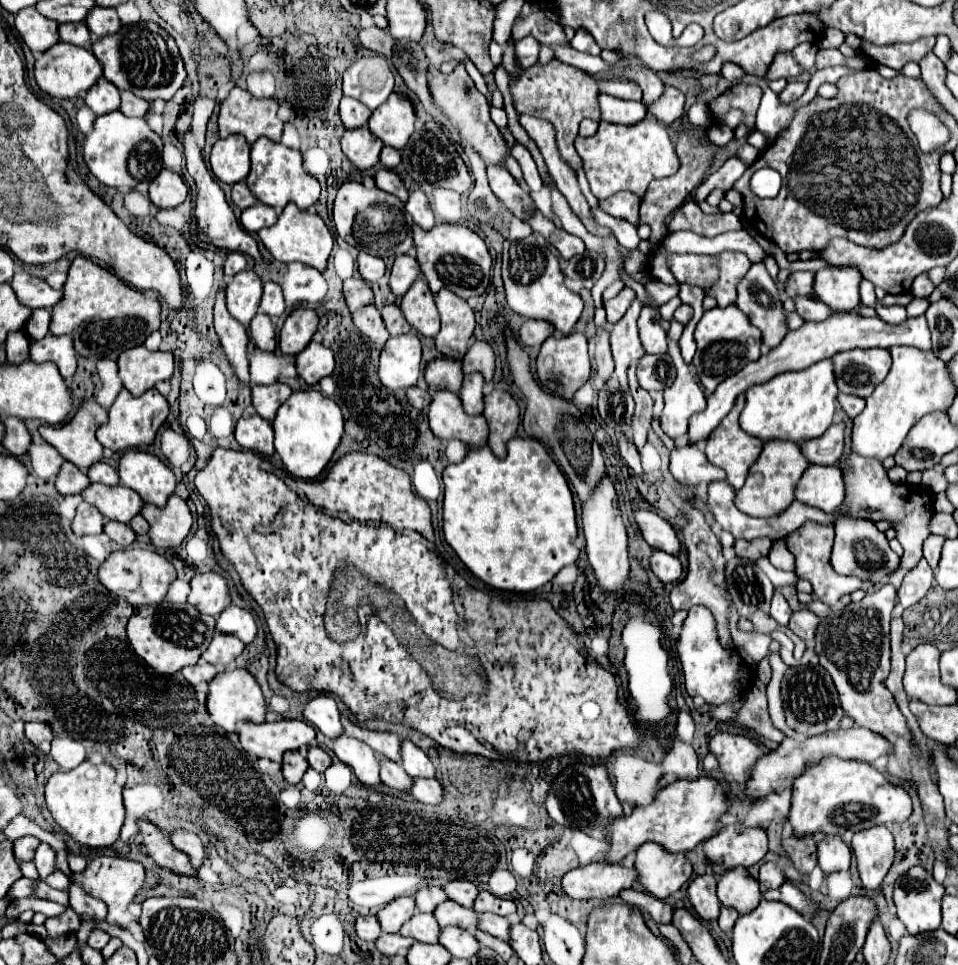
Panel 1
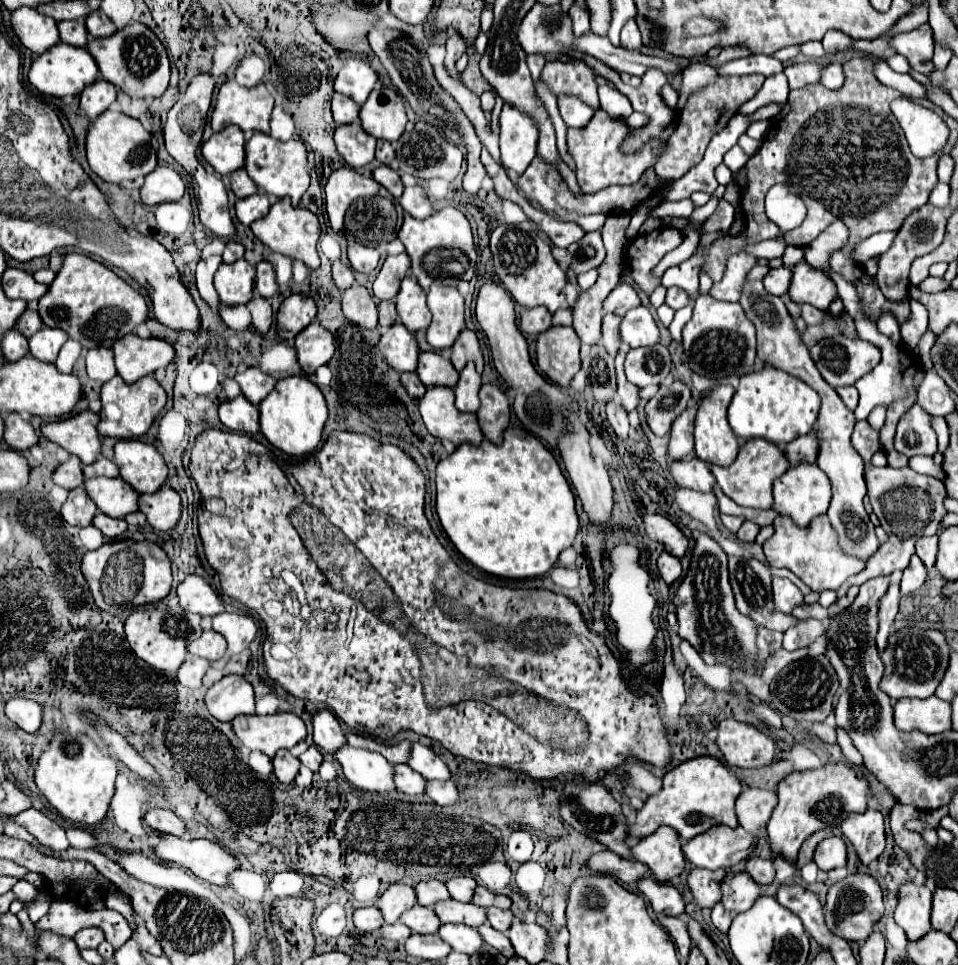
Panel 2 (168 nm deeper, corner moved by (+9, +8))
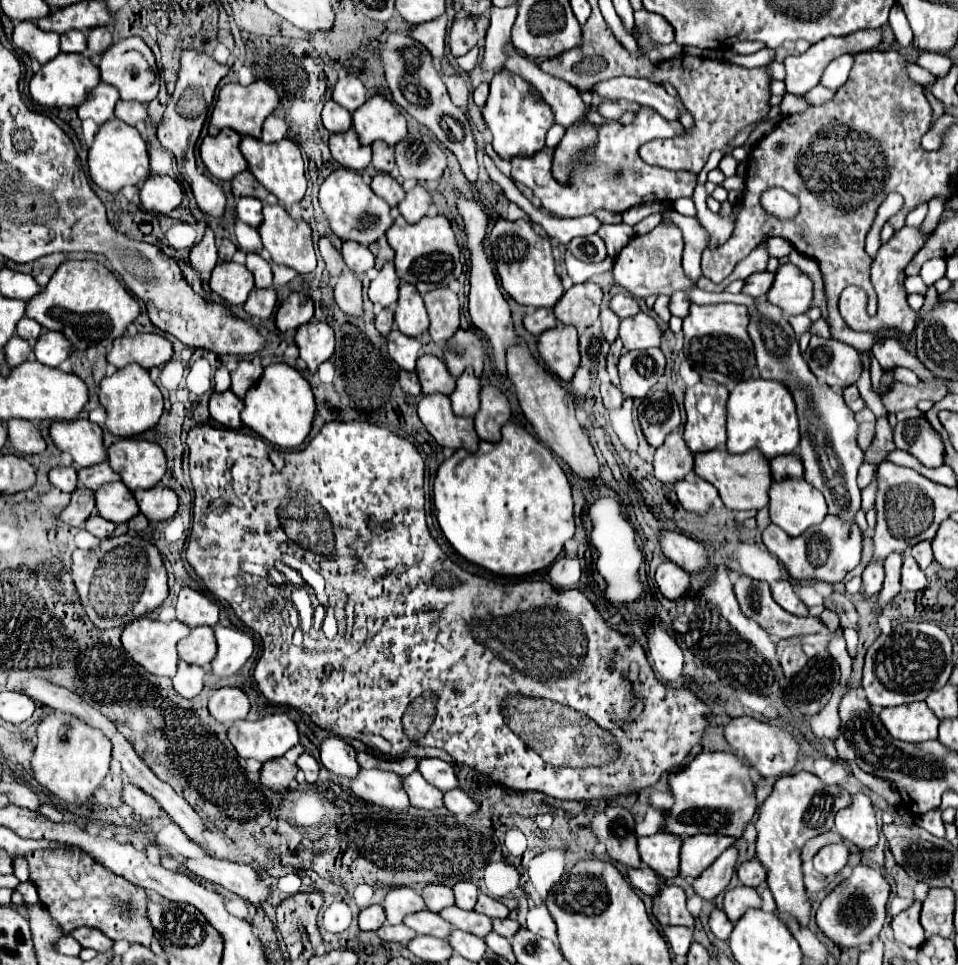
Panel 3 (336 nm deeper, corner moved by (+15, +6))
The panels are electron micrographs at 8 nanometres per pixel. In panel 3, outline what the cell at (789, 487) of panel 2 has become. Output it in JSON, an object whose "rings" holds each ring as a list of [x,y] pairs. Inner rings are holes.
{"rings":[[[803,478],[773,482],[769,496],[771,522],[783,528],[789,536],[801,536],[807,528],[819,524],[827,516],[823,494]]]}

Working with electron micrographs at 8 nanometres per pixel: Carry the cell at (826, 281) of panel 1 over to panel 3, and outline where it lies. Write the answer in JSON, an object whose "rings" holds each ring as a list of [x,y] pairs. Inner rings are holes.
{"rings":[[[785,264],[775,272],[773,288],[767,294],[767,302],[779,306],[789,316],[805,314],[813,300],[813,282],[797,266]]]}

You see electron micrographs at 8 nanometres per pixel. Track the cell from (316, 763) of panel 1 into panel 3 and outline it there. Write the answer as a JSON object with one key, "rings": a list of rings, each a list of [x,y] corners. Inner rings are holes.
{"rings":[[[301,754],[297,760],[299,770],[303,770],[305,780],[307,782],[317,782],[317,774],[319,774],[319,762],[311,756],[311,754]]]}

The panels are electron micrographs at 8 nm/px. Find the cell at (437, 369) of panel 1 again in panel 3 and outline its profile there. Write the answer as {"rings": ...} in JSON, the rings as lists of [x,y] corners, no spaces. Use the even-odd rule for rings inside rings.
{"rings":[[[421,356],[417,360],[417,376],[423,386],[423,394],[451,394],[455,390],[455,378],[437,356]]]}

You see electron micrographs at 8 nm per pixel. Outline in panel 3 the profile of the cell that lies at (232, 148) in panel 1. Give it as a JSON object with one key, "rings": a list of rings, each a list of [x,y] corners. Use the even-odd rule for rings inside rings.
{"rings":[[[225,128],[217,136],[205,136],[199,148],[201,160],[207,170],[219,180],[233,180],[237,174],[247,170],[247,160],[239,150],[241,136]]]}

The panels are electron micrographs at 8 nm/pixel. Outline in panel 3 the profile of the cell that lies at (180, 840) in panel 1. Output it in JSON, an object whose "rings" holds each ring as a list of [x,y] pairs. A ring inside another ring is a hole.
{"rings":[[[125,782],[121,798],[125,804],[129,804],[133,808],[133,814],[137,814],[143,820],[153,820],[161,814],[159,804],[149,794],[145,794],[141,788],[137,788],[135,784]]]}

